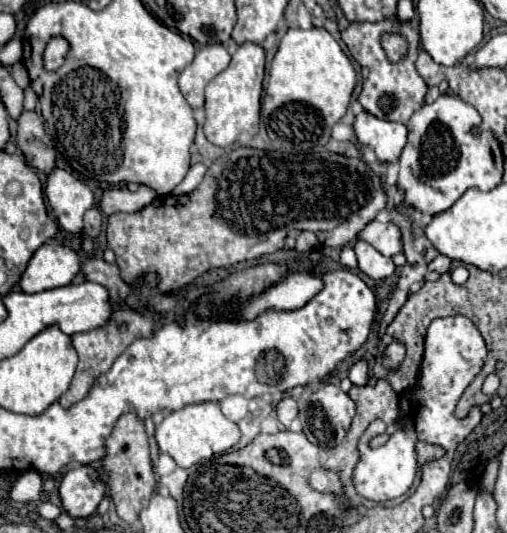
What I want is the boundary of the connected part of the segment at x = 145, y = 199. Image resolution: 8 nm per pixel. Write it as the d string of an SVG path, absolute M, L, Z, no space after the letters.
M141 185L135 193L127 191L125 187L113 187L113 189L103 193L101 211L105 215L113 215L113 213L119 213L119 211L135 213L135 211L143 209L145 205L149 205L155 197L157 197L157 191L149 189L147 185Z

